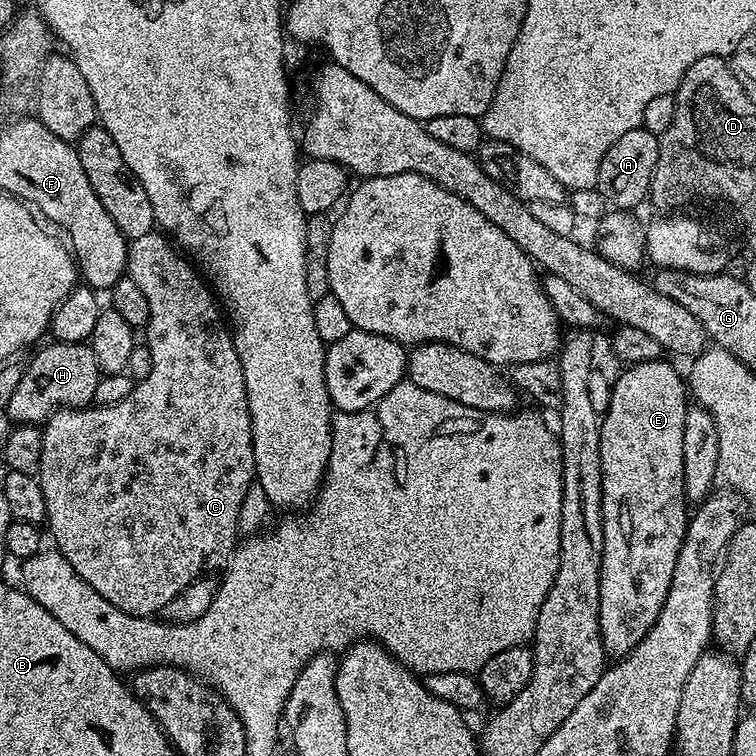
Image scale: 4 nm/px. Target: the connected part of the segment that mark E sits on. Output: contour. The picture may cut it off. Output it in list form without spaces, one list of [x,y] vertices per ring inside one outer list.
[[[661,358],[625,367],[625,372],[620,377],[615,377],[612,385],[612,401],[608,409],[602,413],[600,421],[600,453],[602,454],[602,506],[600,509],[602,510],[604,537],[602,538],[598,618],[600,619],[600,637],[604,643],[605,653],[612,658],[629,656],[638,646],[638,642],[642,642],[642,638],[646,638],[650,626],[654,626],[654,622],[666,602],[666,594],[670,594],[674,566],[678,562],[680,547],[684,545],[684,535],[690,519],[690,504],[684,494],[684,475],[682,474],[682,430],[686,427],[686,410],[690,407],[690,400],[686,395],[685,377],[681,373],[679,376],[675,366],[667,364],[666,361],[667,359]]]

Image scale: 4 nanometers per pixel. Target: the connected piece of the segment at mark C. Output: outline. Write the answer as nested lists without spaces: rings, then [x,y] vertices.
[[[160,230],[142,234],[142,238],[134,238],[130,241],[126,272],[134,282],[138,282],[138,287],[142,289],[142,294],[150,305],[150,322],[144,329],[146,335],[144,343],[150,350],[151,356],[150,374],[146,374],[146,378],[135,381],[130,394],[126,394],[122,402],[86,408],[60,408],[53,412],[42,425],[44,437],[38,479],[42,486],[42,498],[46,498],[48,515],[46,532],[47,535],[48,532],[52,535],[52,540],[56,543],[53,544],[55,551],[60,552],[62,558],[66,558],[70,566],[74,566],[74,574],[78,574],[78,578],[82,578],[86,586],[98,590],[98,594],[102,594],[102,598],[106,598],[110,606],[118,606],[118,610],[131,616],[151,617],[159,613],[156,611],[162,604],[169,605],[193,583],[207,577],[209,575],[207,572],[214,571],[216,563],[237,547],[236,536],[238,537],[240,527],[242,498],[246,498],[246,490],[250,490],[250,486],[255,481],[256,463],[252,445],[252,419],[242,362],[233,344],[229,325],[225,321],[224,324],[220,321],[221,309],[209,285],[202,279],[201,273],[181,255],[177,245]]]

